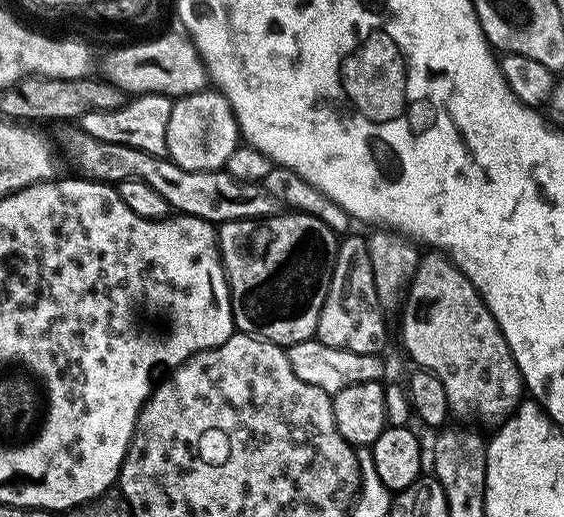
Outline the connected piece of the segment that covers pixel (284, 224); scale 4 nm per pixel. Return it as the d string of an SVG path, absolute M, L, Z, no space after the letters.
M280 211L271 217L223 222L218 229L218 244L232 295L232 323L239 332L262 341L273 341L281 347L315 338L318 315L324 306L336 262L338 235L334 230L308 213Z

